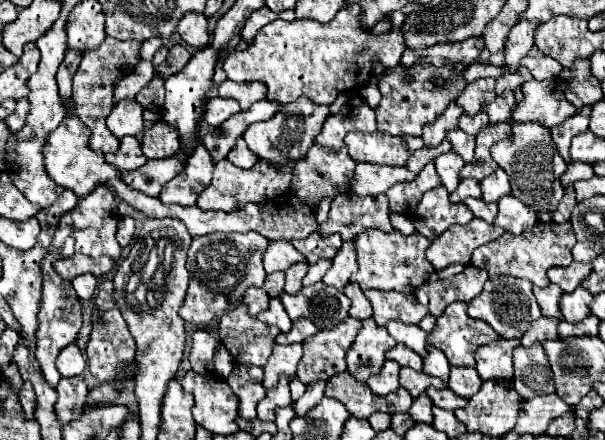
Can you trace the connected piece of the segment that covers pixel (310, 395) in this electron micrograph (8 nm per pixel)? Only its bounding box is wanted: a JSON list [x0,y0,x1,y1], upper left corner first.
[294,382,326,414]

